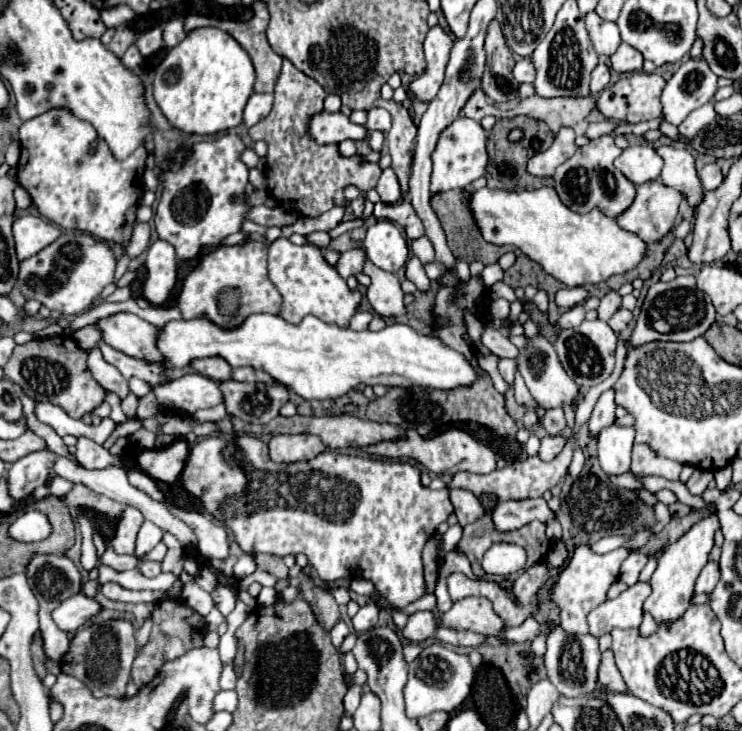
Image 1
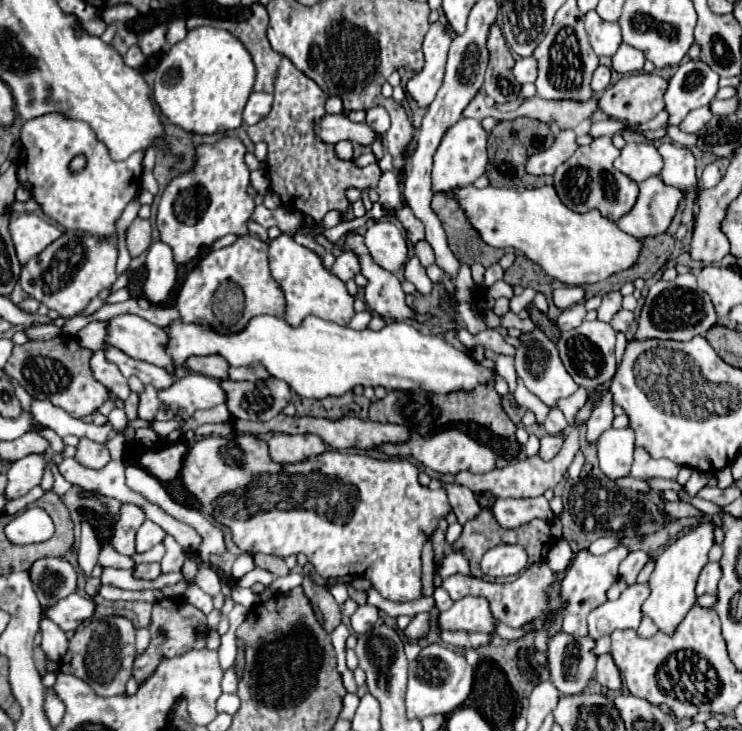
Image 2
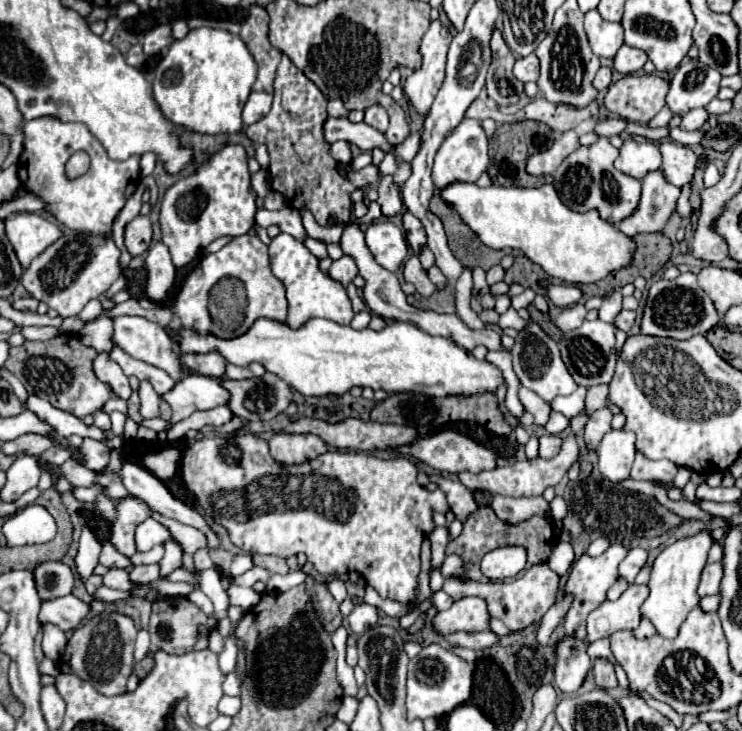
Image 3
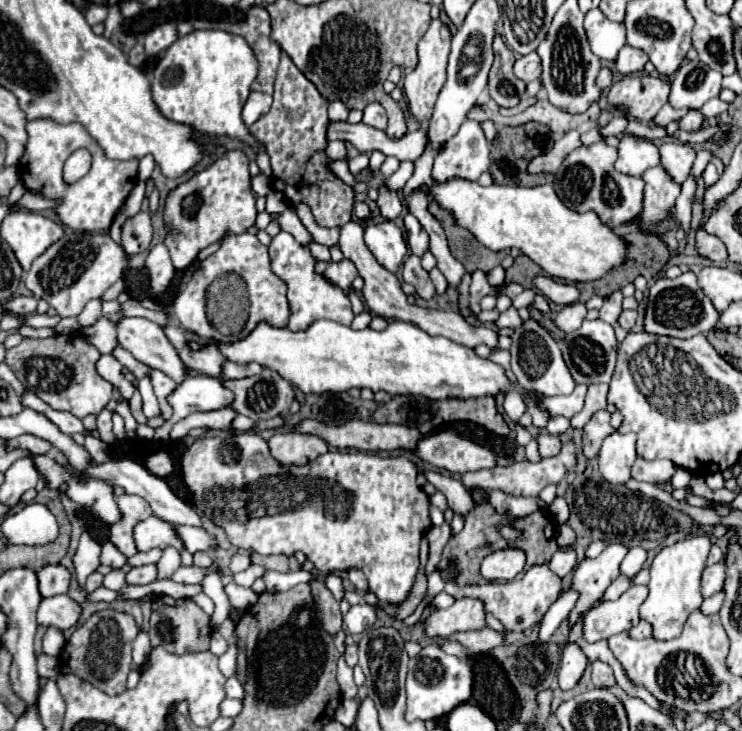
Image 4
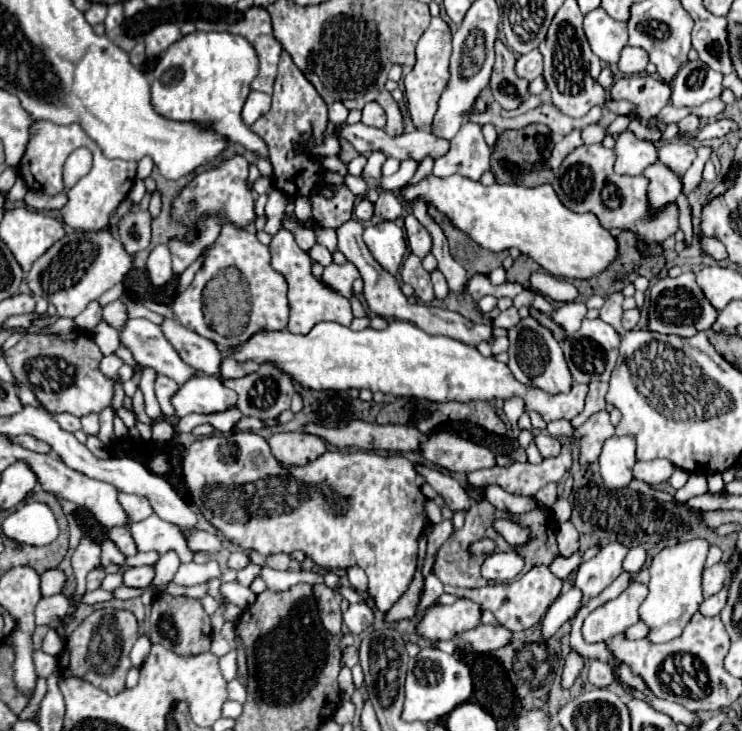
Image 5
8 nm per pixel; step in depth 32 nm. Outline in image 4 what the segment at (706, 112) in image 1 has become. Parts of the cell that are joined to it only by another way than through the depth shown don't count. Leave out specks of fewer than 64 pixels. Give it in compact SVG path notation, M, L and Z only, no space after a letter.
M690 110L682 120L680 120L680 130L700 130L704 122L704 114L700 110Z

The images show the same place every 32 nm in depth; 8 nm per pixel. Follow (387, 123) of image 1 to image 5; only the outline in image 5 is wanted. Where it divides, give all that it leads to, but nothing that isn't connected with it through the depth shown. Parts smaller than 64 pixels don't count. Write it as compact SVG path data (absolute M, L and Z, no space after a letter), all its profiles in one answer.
M370 102L364 106L362 110L362 122L366 126L374 126L374 128L384 128L386 126L386 118L384 118L384 110L378 102Z

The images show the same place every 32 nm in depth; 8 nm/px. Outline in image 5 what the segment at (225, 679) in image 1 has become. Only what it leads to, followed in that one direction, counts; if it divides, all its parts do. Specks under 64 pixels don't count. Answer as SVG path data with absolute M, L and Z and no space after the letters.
M230 680L228 682L228 698L236 700L236 702L244 702L246 700L246 688L238 680Z

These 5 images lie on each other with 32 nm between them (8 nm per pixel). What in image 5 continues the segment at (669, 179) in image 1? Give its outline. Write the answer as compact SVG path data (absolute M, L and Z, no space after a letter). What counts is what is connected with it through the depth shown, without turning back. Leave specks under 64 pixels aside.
M666 142L658 148L658 156L660 156L660 162L664 162L678 178L684 176L684 172L690 168L690 164L694 162L696 158L696 150L692 144L688 142Z

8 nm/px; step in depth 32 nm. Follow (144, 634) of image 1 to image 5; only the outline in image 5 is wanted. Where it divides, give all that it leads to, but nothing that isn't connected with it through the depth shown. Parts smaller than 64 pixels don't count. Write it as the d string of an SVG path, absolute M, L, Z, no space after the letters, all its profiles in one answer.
M140 636L138 640L136 640L136 644L134 644L134 648L132 648L132 652L130 652L130 658L132 658L132 664L136 666L136 668L140 668L142 664L144 664L144 660L148 658L148 654L150 654L150 640L148 640L148 636Z

